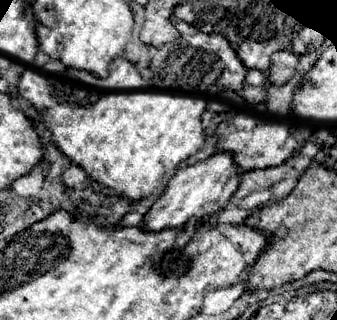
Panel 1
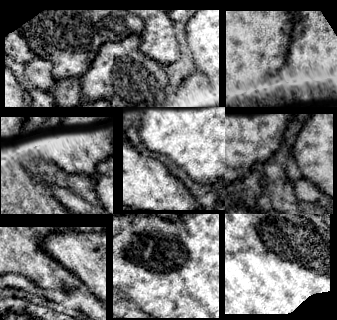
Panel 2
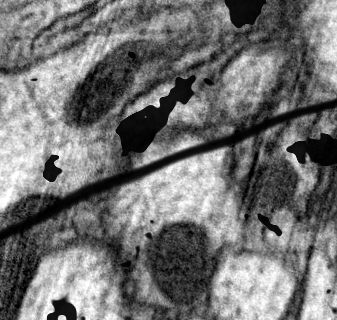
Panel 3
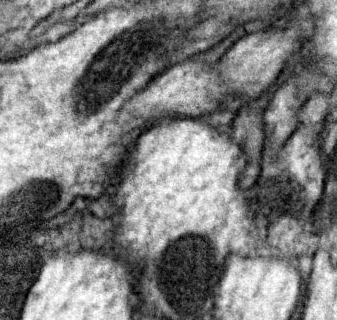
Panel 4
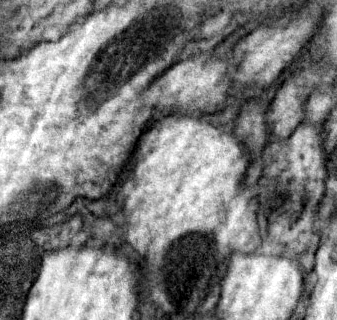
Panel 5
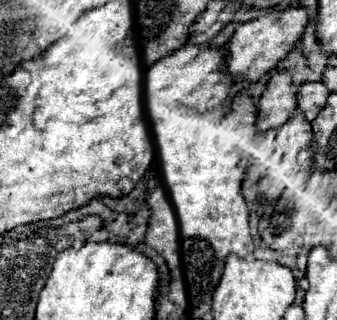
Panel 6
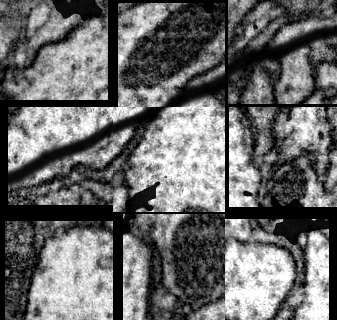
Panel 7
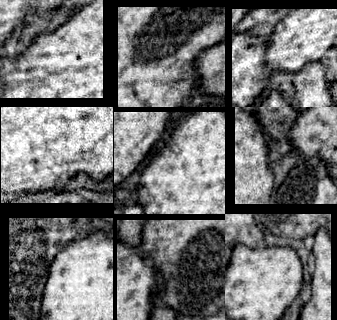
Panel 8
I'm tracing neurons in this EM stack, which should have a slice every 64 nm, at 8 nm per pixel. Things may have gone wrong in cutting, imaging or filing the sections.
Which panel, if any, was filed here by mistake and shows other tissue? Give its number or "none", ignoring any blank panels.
none

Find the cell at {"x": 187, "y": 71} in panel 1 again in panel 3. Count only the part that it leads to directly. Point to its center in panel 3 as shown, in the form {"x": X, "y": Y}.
{"x": 284, "y": 176}

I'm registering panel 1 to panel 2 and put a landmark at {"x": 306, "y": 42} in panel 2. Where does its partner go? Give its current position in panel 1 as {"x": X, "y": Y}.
{"x": 25, "y": 27}

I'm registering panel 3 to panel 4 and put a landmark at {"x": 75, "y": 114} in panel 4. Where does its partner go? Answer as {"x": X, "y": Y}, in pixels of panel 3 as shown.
{"x": 78, "y": 122}

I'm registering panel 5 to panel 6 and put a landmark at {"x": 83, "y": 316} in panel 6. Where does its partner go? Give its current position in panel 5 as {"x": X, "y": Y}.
{"x": 72, "y": 314}

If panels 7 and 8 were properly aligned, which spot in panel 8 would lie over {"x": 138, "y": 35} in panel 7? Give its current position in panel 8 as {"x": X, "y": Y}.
{"x": 131, "y": 24}

